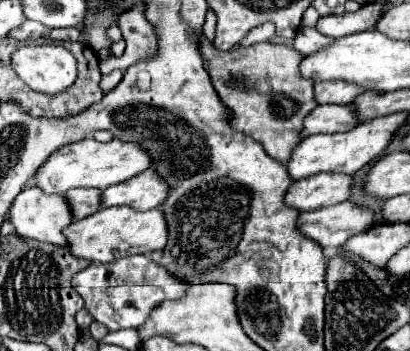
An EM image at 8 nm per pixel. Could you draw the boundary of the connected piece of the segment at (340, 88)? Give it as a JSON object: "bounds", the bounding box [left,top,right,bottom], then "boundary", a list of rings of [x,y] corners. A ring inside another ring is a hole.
{"bounds":[314,82,364,104],"boundary":[[[316,82],[314,84],[314,98],[318,104],[348,104],[360,92],[364,92],[356,84],[348,82]]]}

